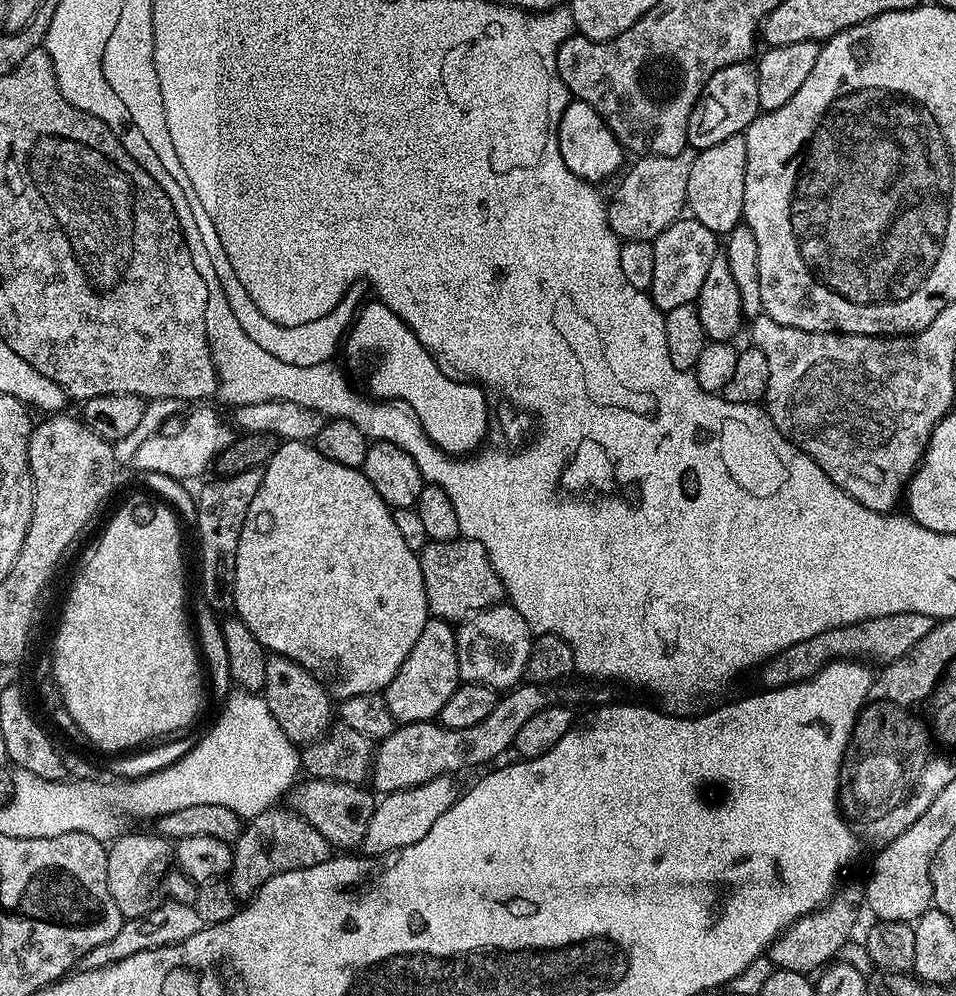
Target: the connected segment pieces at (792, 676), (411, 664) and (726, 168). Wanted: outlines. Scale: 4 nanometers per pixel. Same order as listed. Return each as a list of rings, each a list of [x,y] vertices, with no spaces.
[[[904,611],[902,614],[882,615],[878,618],[862,620],[858,624],[847,624],[841,628],[831,628],[822,634],[814,634],[797,639],[794,646],[786,646],[776,656],[765,660],[759,669],[760,676],[764,679],[763,687],[784,688],[788,684],[800,684],[803,680],[812,680],[827,664],[834,660],[843,660],[845,658],[868,658],[864,656],[877,656],[883,662],[891,662],[898,657],[902,657],[909,652],[914,645],[926,636],[936,625],[935,617],[918,614],[916,611]]]
[[[430,618],[414,642],[414,650],[406,654],[406,662],[398,666],[391,682],[382,693],[390,714],[400,724],[417,724],[423,720],[432,722],[437,719],[450,699],[450,694],[462,683],[458,664],[458,642],[456,628],[449,621]]]
[[[743,135],[725,138],[723,142],[695,153],[686,194],[686,208],[691,219],[702,222],[706,230],[729,234],[743,221],[746,194],[746,142]]]

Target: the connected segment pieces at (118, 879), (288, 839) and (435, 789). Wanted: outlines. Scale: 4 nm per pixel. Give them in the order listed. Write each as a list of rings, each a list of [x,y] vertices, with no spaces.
[[[121,834],[111,841],[108,848],[106,878],[110,886],[110,898],[114,898],[114,906],[118,906],[125,920],[150,914],[150,910],[168,900],[190,905],[196,902],[198,886],[176,864],[173,845],[163,836],[151,834]]]
[[[273,806],[262,814],[251,817],[243,825],[243,832],[237,838],[232,850],[232,870],[226,877],[226,883],[237,898],[251,898],[270,878],[278,878],[278,874],[286,874],[290,870],[306,870],[310,866],[318,866],[330,858],[330,845],[310,822],[306,822],[291,807]]]
[[[445,774],[401,792],[387,793],[377,803],[370,826],[366,826],[363,851],[368,856],[384,856],[426,838],[426,834],[430,834],[430,826],[434,826],[434,822],[438,822],[438,818],[442,818],[442,814],[446,814],[446,810],[450,810],[462,795],[462,788],[452,780],[455,779]]]

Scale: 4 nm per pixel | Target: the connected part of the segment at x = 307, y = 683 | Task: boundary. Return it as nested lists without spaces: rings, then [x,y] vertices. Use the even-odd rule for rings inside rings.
[[[275,654],[268,656],[262,695],[266,706],[270,706],[270,714],[274,714],[274,722],[282,726],[282,734],[286,734],[286,738],[290,738],[292,744],[297,746],[312,744],[333,727],[333,697],[320,680],[314,678],[314,674],[310,674],[301,664],[290,658]]]

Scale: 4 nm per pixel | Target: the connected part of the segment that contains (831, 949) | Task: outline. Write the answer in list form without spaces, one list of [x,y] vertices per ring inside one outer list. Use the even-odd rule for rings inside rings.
[[[848,890],[848,900],[845,900],[842,895],[837,895],[823,908],[817,908],[816,911],[800,917],[785,932],[781,932],[780,937],[772,943],[772,947],[766,953],[768,959],[776,968],[805,974],[823,969],[825,965],[839,957],[836,955],[843,950],[844,943],[851,938],[852,931],[856,928],[856,907],[859,904],[861,907],[862,892]]]

